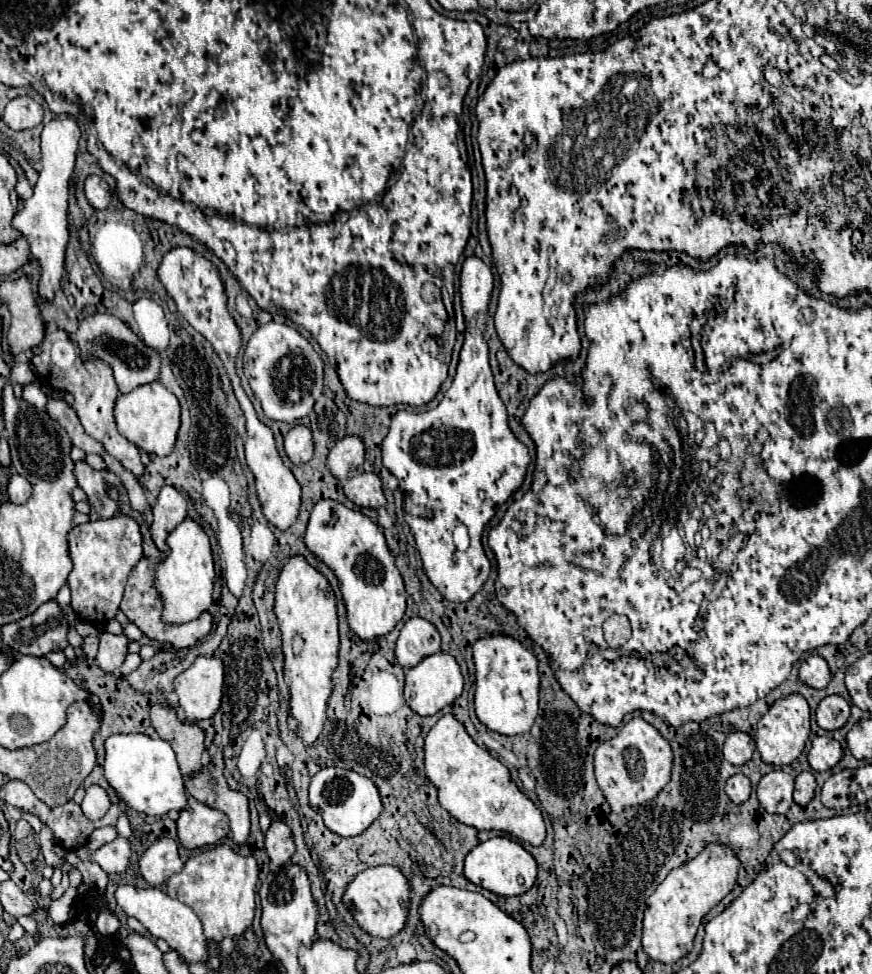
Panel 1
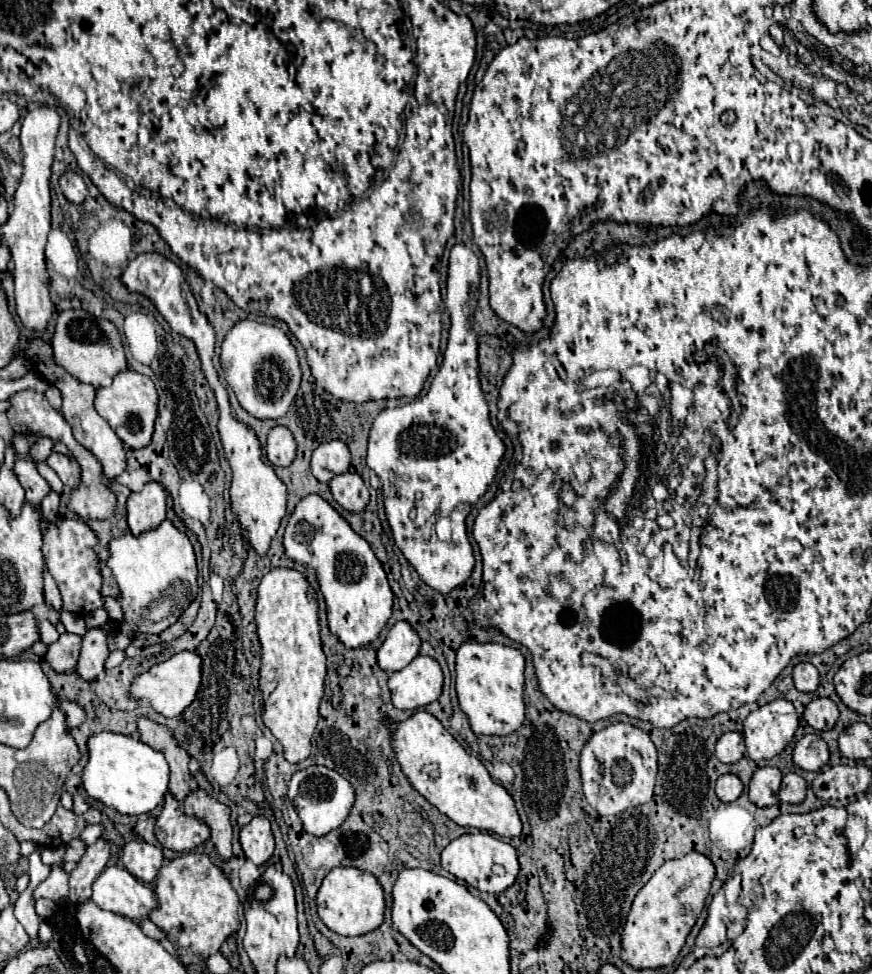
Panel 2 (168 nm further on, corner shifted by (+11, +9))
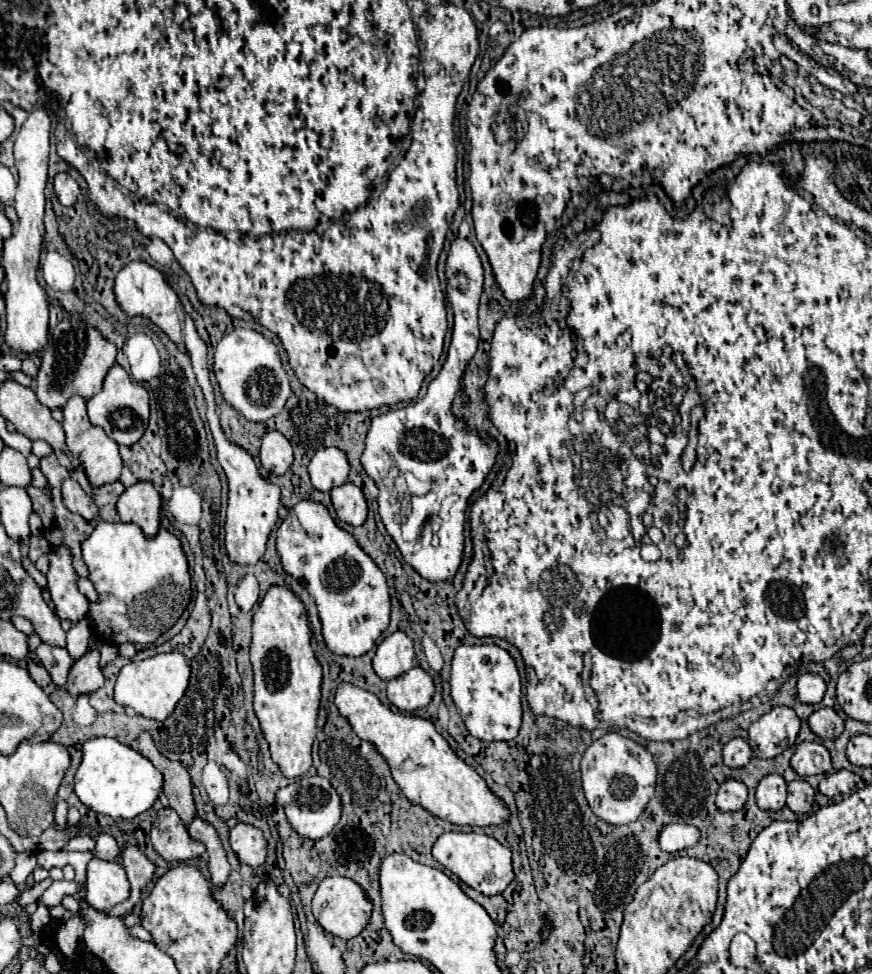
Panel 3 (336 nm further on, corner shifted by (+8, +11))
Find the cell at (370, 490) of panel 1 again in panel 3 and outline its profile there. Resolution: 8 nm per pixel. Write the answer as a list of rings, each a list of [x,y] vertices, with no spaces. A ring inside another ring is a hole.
[[[345,482],[337,488],[331,490],[331,500],[335,506],[337,516],[351,524],[351,526],[359,526],[365,522],[367,518],[367,502],[363,496],[363,490],[359,486],[355,486],[353,482]]]

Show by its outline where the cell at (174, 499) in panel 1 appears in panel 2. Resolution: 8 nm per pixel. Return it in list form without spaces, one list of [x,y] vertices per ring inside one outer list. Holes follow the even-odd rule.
[[[148,482],[144,490],[132,492],[126,502],[126,522],[134,536],[158,528],[166,518],[166,496],[158,482]]]

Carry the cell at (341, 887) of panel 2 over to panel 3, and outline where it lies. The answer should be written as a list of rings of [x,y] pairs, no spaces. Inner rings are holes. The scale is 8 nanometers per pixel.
[[[347,876],[325,878],[313,896],[313,916],[325,928],[325,932],[339,936],[341,940],[359,936],[367,928],[371,920],[371,912],[373,912],[373,902],[369,900],[367,890]]]

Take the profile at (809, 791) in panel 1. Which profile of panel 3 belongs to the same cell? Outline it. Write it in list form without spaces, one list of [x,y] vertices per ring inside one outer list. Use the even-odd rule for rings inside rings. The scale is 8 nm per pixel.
[[[793,780],[789,782],[787,788],[789,788],[787,806],[795,814],[807,814],[813,806],[813,796],[815,796],[815,790],[811,788],[811,784],[807,780]]]

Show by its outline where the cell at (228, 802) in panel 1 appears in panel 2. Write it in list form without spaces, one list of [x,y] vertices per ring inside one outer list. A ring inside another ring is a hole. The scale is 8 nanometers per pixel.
[[[194,790],[184,800],[184,812],[196,818],[202,818],[210,828],[210,840],[216,846],[218,858],[228,862],[232,856],[232,826],[230,826],[230,808],[212,800],[204,790]]]

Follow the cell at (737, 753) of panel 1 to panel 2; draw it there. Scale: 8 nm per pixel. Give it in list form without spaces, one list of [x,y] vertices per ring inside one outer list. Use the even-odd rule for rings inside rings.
[[[726,732],[718,738],[716,744],[716,758],[724,764],[734,764],[738,762],[742,756],[746,754],[746,746],[744,746],[744,738],[738,732]]]

